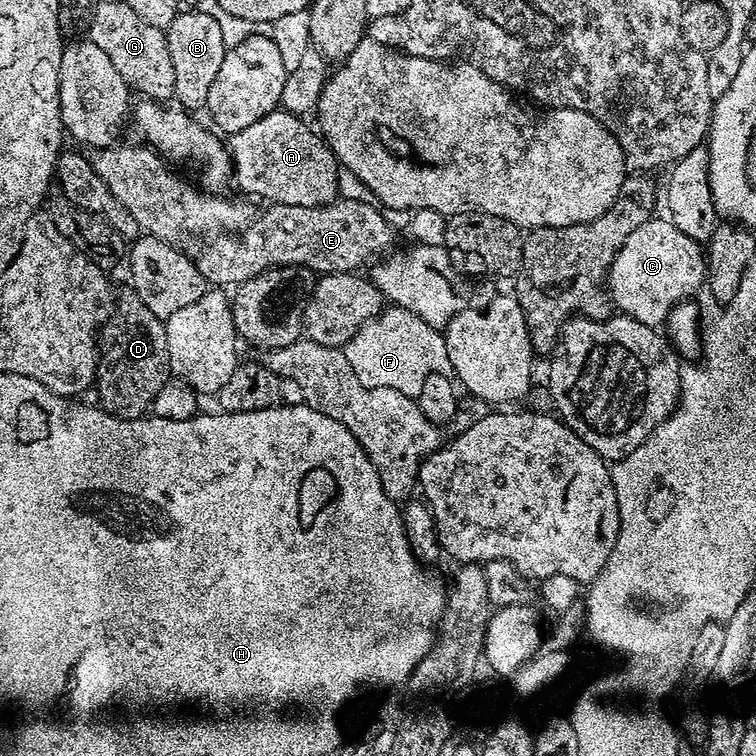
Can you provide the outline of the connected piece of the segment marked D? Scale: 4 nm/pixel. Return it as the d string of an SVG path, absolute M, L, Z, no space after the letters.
M131 290L119 293L120 316L98 333L100 360L96 364L94 393L99 407L117 420L139 420L151 409L156 395L170 380L165 321L155 316Z

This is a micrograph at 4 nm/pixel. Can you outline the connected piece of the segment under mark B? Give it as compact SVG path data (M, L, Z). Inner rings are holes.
M201 10L177 11L174 22L166 29L168 45L170 46L170 59L174 62L174 97L175 103L181 109L196 114L208 107L208 95L214 78L222 66L222 58L226 51L223 44L221 27L215 21L211 11Z

